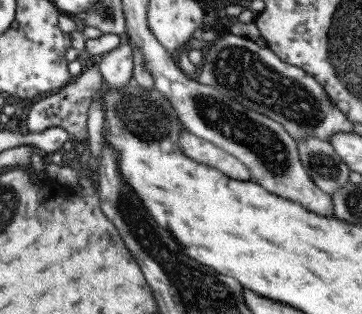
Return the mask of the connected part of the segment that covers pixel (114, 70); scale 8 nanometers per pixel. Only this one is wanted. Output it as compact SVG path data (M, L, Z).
M129 43L119 44L113 51L102 55L97 68L104 77L105 83L111 88L119 89L126 86L132 77L134 59Z

